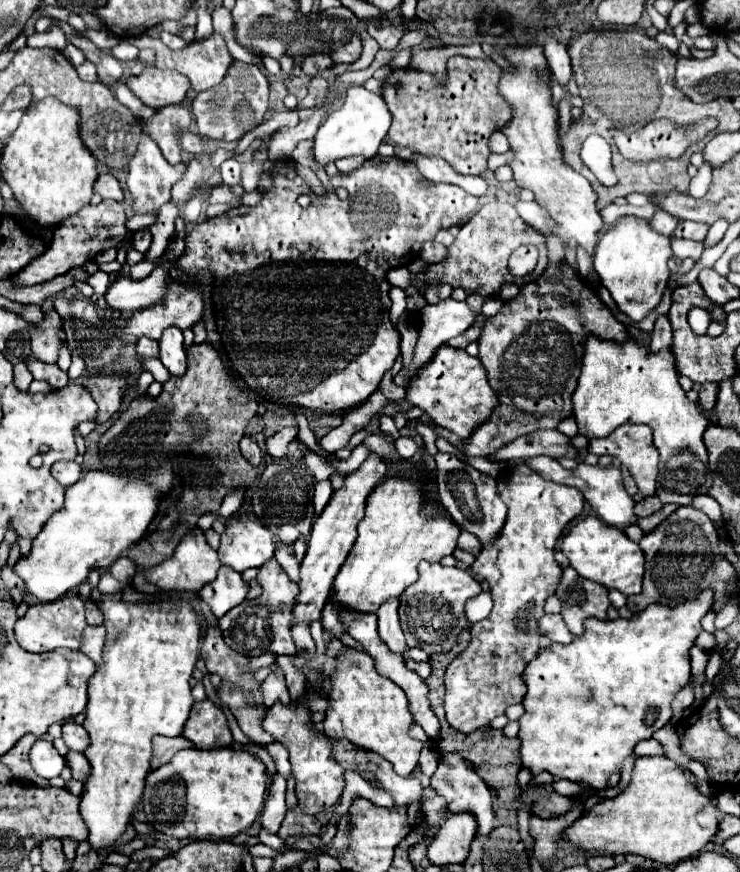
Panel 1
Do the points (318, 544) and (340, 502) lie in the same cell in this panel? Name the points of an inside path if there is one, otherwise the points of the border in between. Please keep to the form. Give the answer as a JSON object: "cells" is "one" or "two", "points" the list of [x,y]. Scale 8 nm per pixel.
{"cells":"one","points":[[322,523]]}

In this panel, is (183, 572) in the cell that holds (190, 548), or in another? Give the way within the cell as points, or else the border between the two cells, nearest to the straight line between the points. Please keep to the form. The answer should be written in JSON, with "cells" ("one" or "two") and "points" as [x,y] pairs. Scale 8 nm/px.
{"cells":"one","points":[[193,561]]}

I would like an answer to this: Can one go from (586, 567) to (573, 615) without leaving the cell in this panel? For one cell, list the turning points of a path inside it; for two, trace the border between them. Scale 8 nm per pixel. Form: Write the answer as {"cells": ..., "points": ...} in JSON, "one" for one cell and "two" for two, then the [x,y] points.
{"cells":"two","points":[[569,567],[576,570],[582,578],[596,584],[601,584],[609,591]]}

